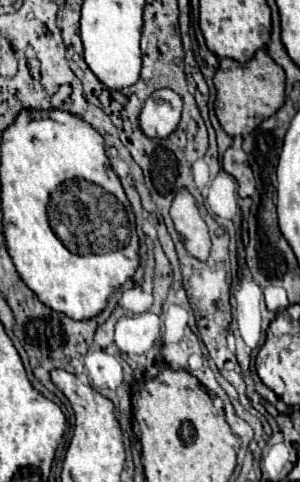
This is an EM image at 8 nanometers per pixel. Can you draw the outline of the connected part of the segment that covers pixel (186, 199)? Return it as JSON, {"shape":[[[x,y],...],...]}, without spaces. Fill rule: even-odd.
{"shape":[[[182,187],[176,193],[170,207],[170,217],[174,221],[176,231],[184,237],[184,247],[188,249],[188,253],[200,261],[206,261],[210,253],[210,235],[188,189]]]}

